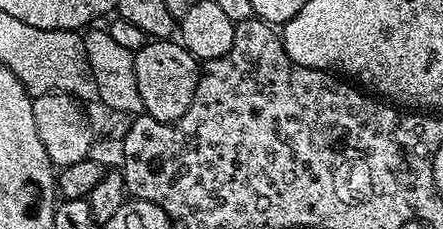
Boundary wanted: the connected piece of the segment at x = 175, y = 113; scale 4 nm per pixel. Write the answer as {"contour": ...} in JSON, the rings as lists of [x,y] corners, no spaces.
{"contour":[[[159,39],[146,42],[143,49],[136,51],[133,61],[144,114],[164,123],[173,123],[183,117],[195,97],[199,60],[186,47],[182,47],[180,42]]]}

